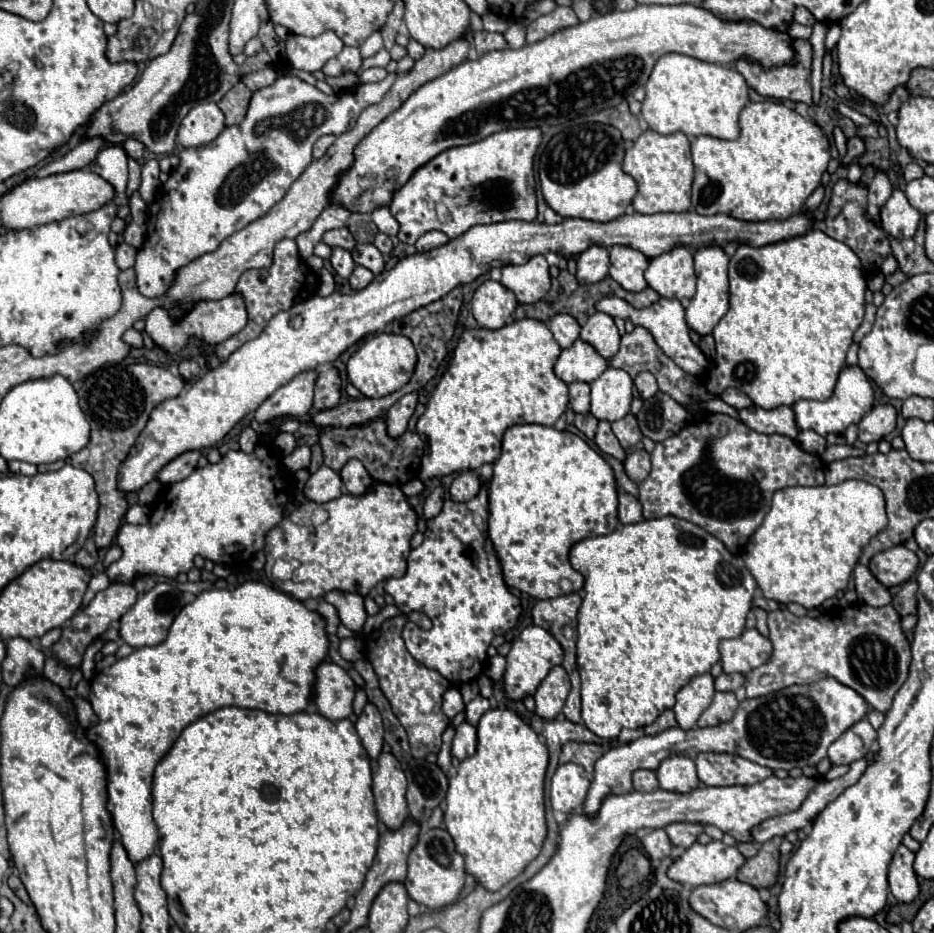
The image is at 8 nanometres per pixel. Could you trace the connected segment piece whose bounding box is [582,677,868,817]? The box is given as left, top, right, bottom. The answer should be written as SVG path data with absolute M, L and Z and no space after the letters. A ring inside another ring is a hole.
M824 677L810 685L792 685L780 693L746 699L734 713L730 721L718 723L714 727L680 729L670 727L660 735L642 735L620 747L612 747L606 755L596 761L594 781L590 783L582 813L594 817L608 795L626 795L632 791L632 773L638 769L656 771L666 757L684 755L694 759L698 753L734 753L758 765L770 769L808 767L818 765L826 757L828 747L854 723L864 719L868 713L868 703L854 689L842 685L834 677Z

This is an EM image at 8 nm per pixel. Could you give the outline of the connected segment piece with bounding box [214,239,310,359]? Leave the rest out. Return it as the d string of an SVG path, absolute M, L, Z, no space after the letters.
M282 239L282 241L276 245L276 249L274 249L274 261L272 261L270 267L244 271L242 277L238 279L236 287L234 287L234 293L242 295L242 299L244 299L244 303L246 303L248 325L246 325L240 333L236 333L236 335L228 337L226 341L214 345L216 357L218 357L218 359L230 357L240 345L244 345L246 341L258 337L258 335L262 333L262 329L266 327L266 323L268 323L278 311L290 309L292 303L294 303L294 299L296 299L296 295L300 293L300 289L302 289L302 285L304 285L304 279L310 277L310 271L308 271L308 269L310 269L310 267L308 267L308 265L300 259L300 255L298 255L296 243L294 243L292 239Z

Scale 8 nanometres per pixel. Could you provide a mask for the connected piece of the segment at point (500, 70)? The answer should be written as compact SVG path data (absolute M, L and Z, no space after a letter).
M636 5L634 9L630 11L610 11L610 13L602 13L602 15L594 15L590 21L586 23L578 23L574 27L566 27L566 29L560 29L552 35L548 35L546 39L538 41L538 43L532 43L532 45L524 45L520 49L504 49L504 51L490 51L486 55L482 55L480 59L476 61L464 61L460 63L458 67L450 69L448 73L428 81L426 85L422 85L420 89L416 89L394 113L390 113L380 125L376 125L354 149L354 163L342 171L338 175L338 183L336 187L332 189L330 193L330 203L338 203L342 205L346 211L350 213L372 213L376 207L390 207L392 203L392 197L394 193L404 187L408 183L408 179L414 175L416 169L420 169L422 165L426 165L428 161L432 161L436 155L440 155L442 151L446 149L452 149L452 147L460 147L460 145L470 145L470 143L476 143L492 133L498 133L502 129L510 129L510 127L544 127L544 125L560 125L560 123L566 123L574 117L580 117L580 115L586 115L586 113L596 113L596 111L602 111L606 107L616 107L620 101L624 101L628 95L632 95L638 87L642 87L648 77L650 77L650 71L654 67L654 63L666 55L666 53L682 53L682 55L688 55L688 57L694 57L694 59L700 59L700 61L706 61L706 63L718 63L718 65L724 65L724 67L730 67L734 65L738 59L744 59L744 61L750 61L750 63L760 63L760 67L764 69L772 69L772 67L782 67L782 65L794 65L796 63L796 53L792 49L792 37L784 31L778 31L778 29L768 29L768 27L762 27L760 23L756 21L750 21L750 19L742 19L742 21L722 21L720 17L712 15L710 11L706 11L704 7L696 7L696 5Z

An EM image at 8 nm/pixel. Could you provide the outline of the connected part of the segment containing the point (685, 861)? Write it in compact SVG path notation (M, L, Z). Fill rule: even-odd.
M712 841L708 845L694 843L674 861L668 875L682 885L712 885L734 877L744 861L736 847L728 847L722 841Z

